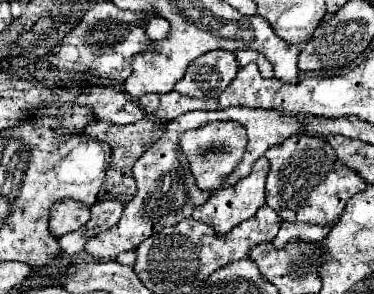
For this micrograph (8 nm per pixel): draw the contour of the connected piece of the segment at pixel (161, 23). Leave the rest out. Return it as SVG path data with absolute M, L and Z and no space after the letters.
M149 18L149 20L145 20L143 22L143 30L145 30L145 34L151 38L151 40L157 40L157 38L163 38L163 36L167 36L167 32L169 32L169 22L165 22L163 18Z

